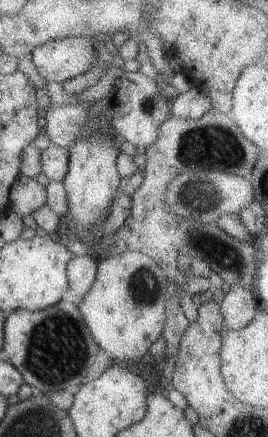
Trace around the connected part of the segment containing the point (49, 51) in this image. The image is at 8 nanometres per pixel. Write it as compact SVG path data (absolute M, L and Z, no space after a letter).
M81 37L48 40L33 48L31 62L37 73L47 82L55 81L68 85L73 77L87 72L97 62L94 45L95 41L93 39Z

